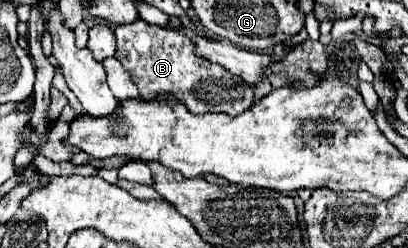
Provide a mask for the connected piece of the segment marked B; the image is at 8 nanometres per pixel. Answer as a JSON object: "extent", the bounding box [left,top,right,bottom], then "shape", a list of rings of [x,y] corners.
{"extent":[115,20,255,114],"shape":[[[145,20],[115,26],[117,52],[115,58],[123,64],[123,70],[131,74],[141,98],[153,100],[161,94],[177,96],[195,114],[225,112],[241,114],[255,102],[255,90],[247,82],[231,76],[221,64],[205,60],[195,54],[195,42],[181,30],[169,26],[153,26]]]}

